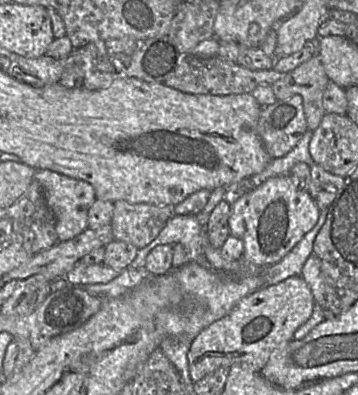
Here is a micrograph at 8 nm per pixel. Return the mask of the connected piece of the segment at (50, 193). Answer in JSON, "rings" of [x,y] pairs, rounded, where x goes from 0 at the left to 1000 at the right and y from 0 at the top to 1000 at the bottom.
{"rings":[[[101,428],[95,456],[112,463],[128,514],[154,547],[165,610],[201,605],[246,577],[246,534],[271,504],[251,463],[126,428]]]}

